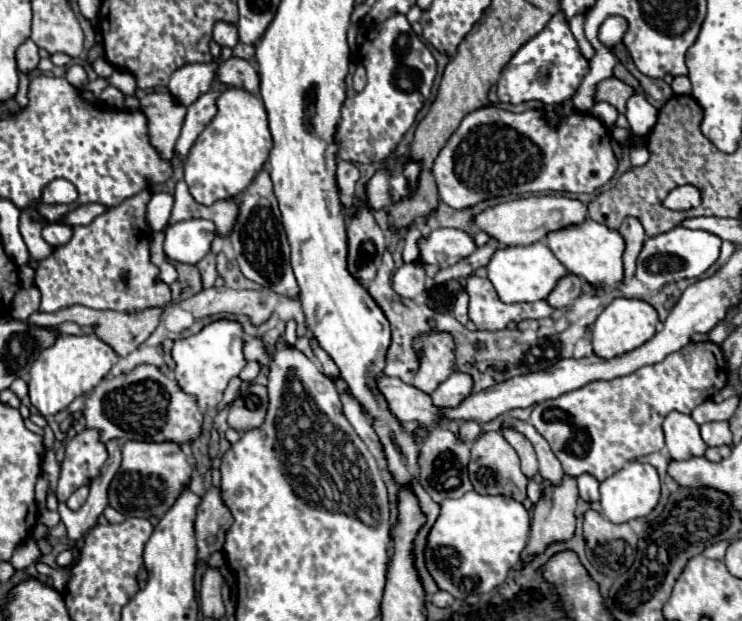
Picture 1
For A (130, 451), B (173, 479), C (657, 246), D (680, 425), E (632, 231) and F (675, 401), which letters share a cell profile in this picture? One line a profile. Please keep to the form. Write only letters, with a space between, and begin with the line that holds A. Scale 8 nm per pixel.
A B
C
D
E
F

